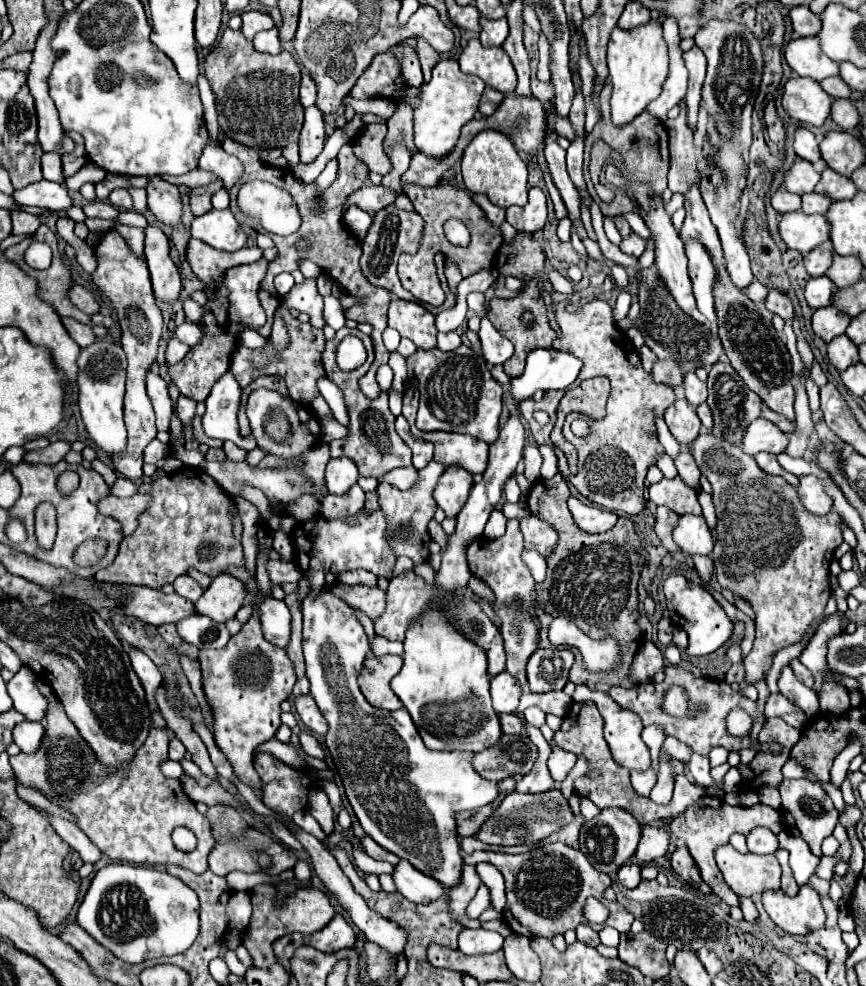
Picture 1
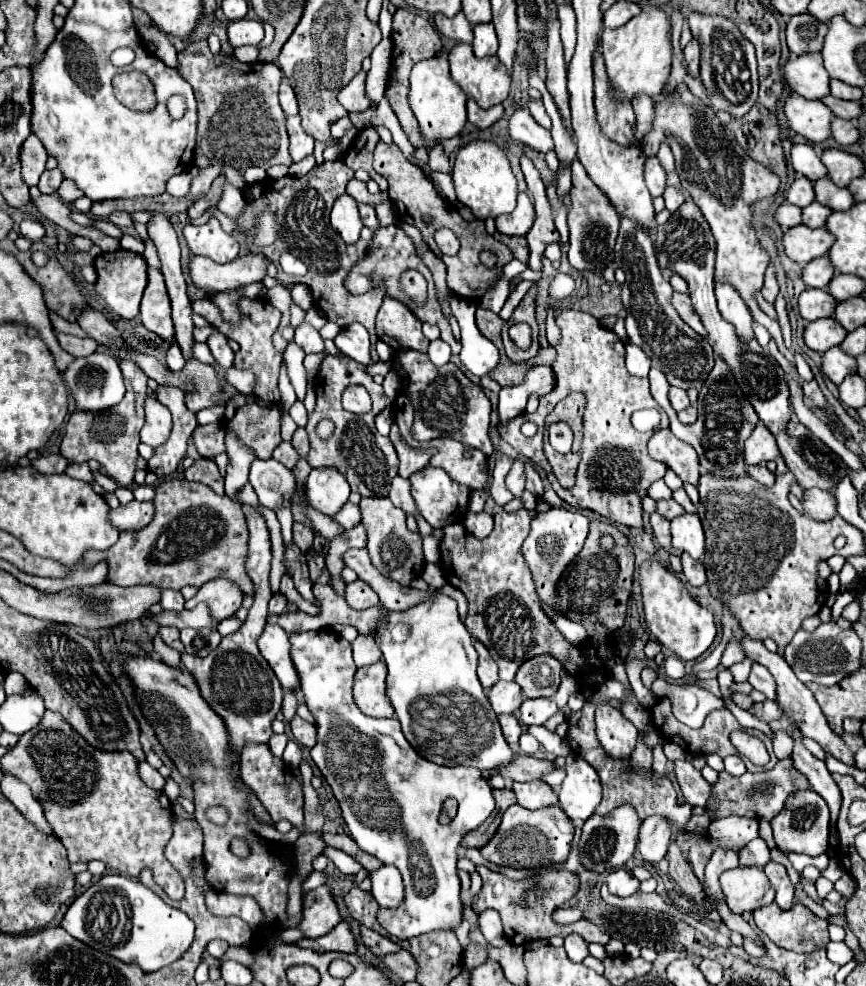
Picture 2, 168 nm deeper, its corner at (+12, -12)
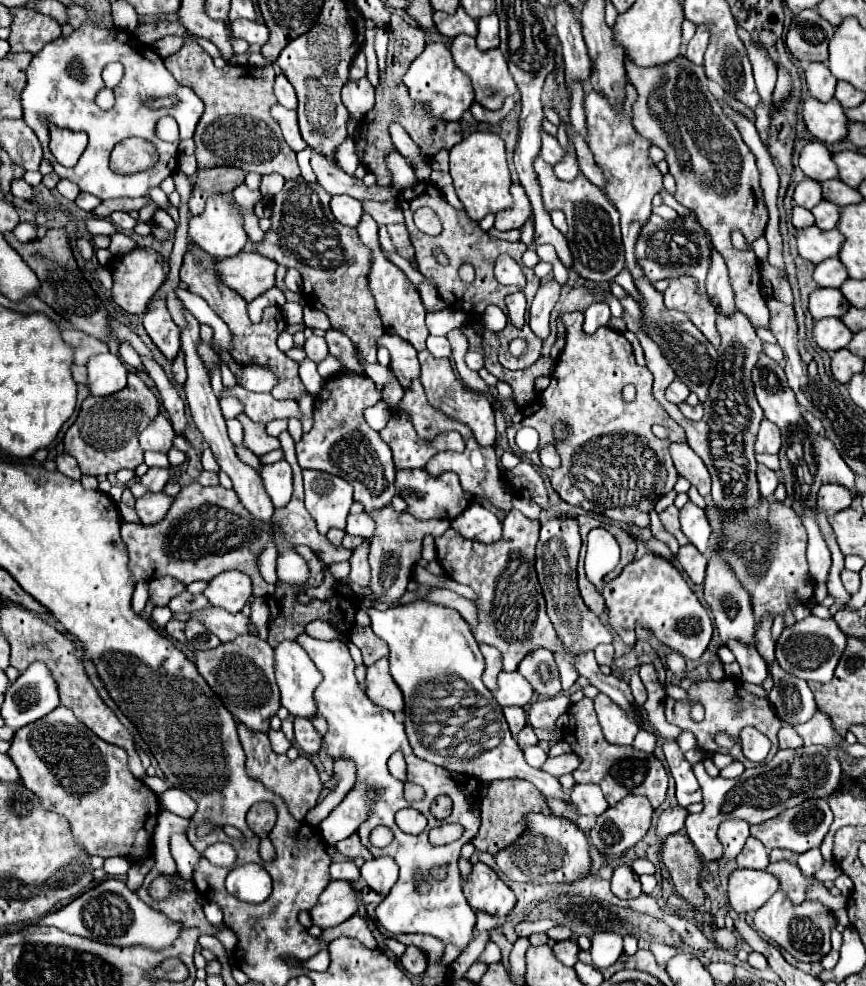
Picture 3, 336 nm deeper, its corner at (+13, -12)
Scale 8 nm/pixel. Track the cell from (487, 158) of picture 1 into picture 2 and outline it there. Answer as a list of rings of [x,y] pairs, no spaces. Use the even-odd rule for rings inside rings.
[[[473,140],[463,146],[453,164],[453,182],[457,200],[473,210],[479,220],[497,218],[499,214],[511,214],[517,200],[517,180],[511,172],[507,154],[489,140]]]

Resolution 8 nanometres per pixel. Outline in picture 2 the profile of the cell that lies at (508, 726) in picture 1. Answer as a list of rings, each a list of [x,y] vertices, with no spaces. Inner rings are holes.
[[[499,716],[499,724],[503,728],[503,736],[507,740],[507,744],[511,748],[517,748],[517,742],[519,742],[519,736],[523,732],[519,720],[515,716]]]

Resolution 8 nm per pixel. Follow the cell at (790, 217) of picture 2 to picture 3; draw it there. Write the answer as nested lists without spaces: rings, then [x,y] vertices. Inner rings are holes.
[[[794,206],[792,210],[792,224],[796,230],[802,230],[802,228],[808,228],[814,224],[814,216],[810,210],[802,208],[802,206]]]

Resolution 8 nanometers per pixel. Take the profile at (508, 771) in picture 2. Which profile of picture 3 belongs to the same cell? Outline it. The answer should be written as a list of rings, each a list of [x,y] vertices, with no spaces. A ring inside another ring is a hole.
[[[570,752],[570,754],[556,756],[556,758],[548,758],[544,764],[544,772],[552,774],[552,776],[562,776],[562,774],[574,772],[580,764],[582,764],[582,758],[574,752]]]

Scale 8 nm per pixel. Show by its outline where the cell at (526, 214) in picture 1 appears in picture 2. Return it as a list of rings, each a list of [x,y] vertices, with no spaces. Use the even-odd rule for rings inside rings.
[[[519,192],[517,208],[511,214],[497,216],[495,224],[497,224],[497,230],[505,236],[525,236],[531,230],[533,220],[535,220],[533,202],[525,192]]]

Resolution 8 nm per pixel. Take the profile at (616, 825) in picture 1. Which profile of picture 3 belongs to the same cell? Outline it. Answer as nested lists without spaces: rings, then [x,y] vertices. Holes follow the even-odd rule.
[[[626,796],[598,816],[590,842],[604,856],[620,856],[648,832],[654,808],[646,796]]]

